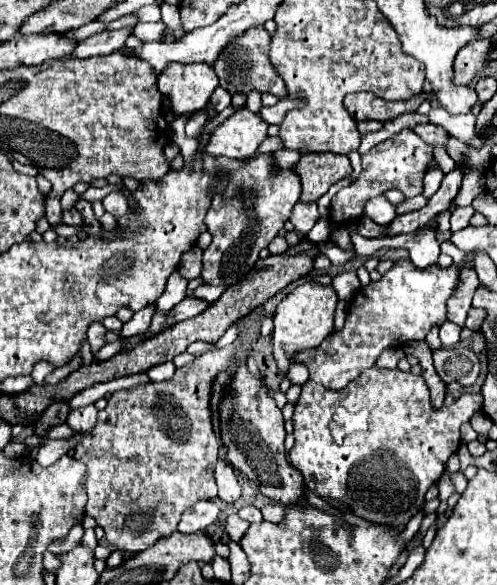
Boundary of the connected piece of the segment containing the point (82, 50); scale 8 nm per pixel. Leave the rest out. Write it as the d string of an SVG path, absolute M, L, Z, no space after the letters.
M123 28L117 32L99 32L95 36L89 36L87 40L81 40L75 50L71 52L71 58L91 58L91 56L103 56L111 54L115 50L121 50L125 46L127 36L131 36L131 28Z

